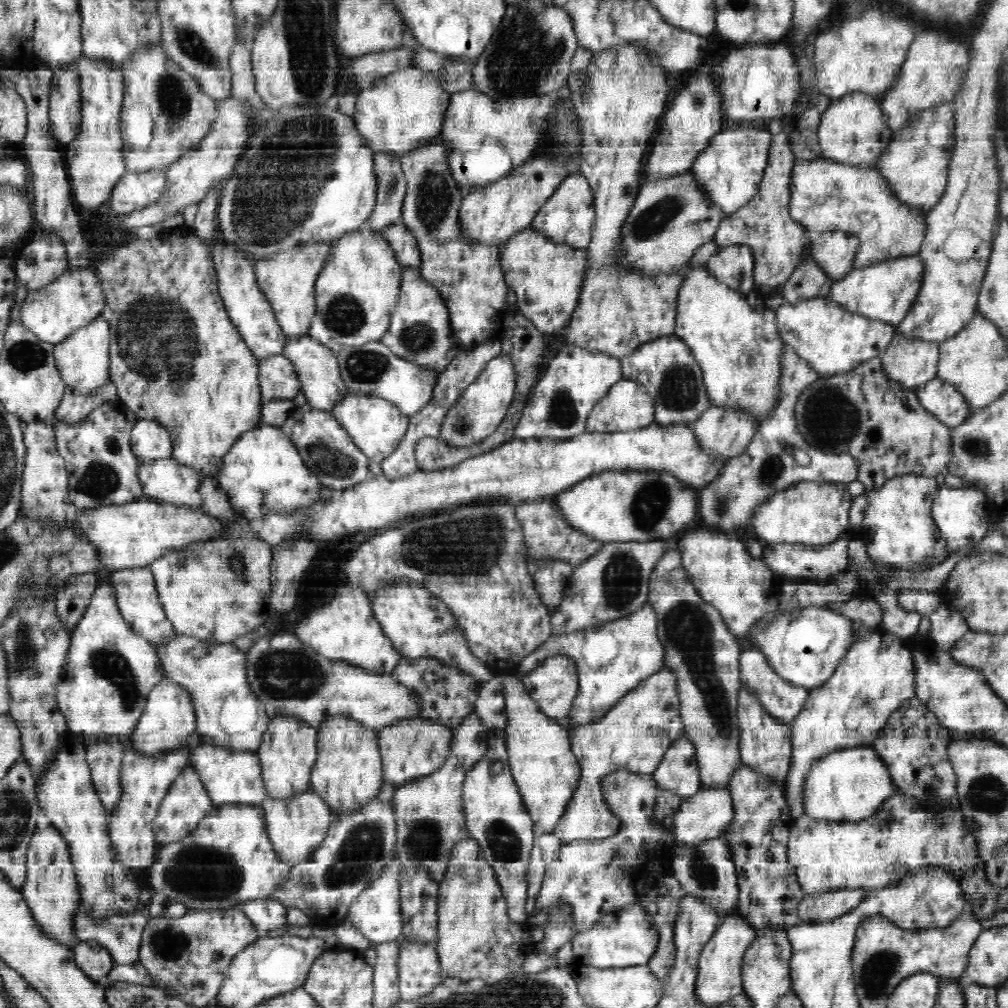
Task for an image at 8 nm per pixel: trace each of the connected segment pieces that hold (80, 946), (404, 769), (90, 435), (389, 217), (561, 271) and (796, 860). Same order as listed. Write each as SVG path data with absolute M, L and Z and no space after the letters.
M93 941L78 942L74 949L75 963L96 983L104 986L108 973L114 967L111 955Z
M424 718L404 719L392 727L380 729L379 750L383 780L399 786L432 775L432 772L442 767L451 752L453 729Z
M120 399L107 400L81 421L68 423L55 418L57 449L65 460L68 500L80 512L106 506L120 506L143 498L137 473L137 457L132 452L131 430L139 418Z
M376 151L374 171L378 175L378 192L375 207L367 222L375 230L402 224L407 180L403 175L399 153Z
M532 226L521 229L520 232L497 245L497 248L500 250L506 285L516 293L520 314L528 318L540 332L554 332L554 330L560 330L562 326L566 326L568 318L576 310L578 296L583 288L582 280L585 280L587 272L587 250L556 243Z
M902 793L889 797L872 816L860 820L816 820L806 814L797 817L789 832L787 857L805 895L846 889L880 889L904 878L908 870L912 872L926 864L948 864L948 868L956 872L956 878L961 882L960 872L974 872L974 868L968 868L968 864L976 864L976 860L980 860L976 852L976 840L972 840L972 832L968 832L959 808L950 814L942 811L939 815L932 815L930 811L926 813L912 796Z

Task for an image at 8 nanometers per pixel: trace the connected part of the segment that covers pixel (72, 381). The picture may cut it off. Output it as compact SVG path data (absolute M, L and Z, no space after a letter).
M102 315L96 317L92 322L88 322L80 329L74 330L65 337L64 340L55 344L54 354L55 363L59 368L60 374L63 377L65 387L73 388L72 391L76 394L81 394L81 396L91 398L94 396L102 386L104 386L108 380L110 380L110 359L109 359L109 332L111 331L111 326Z

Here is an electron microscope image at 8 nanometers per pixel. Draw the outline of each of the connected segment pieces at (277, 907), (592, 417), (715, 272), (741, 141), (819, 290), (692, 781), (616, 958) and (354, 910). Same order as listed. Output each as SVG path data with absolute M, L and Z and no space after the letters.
M272 898L247 900L239 906L250 917L259 937L266 937L266 932L286 926L287 909Z
M622 378L609 389L608 395L597 401L587 420L587 431L593 433L626 432L644 428L655 422L655 404L643 385Z
M736 244L720 247L707 263L708 272L712 277L719 278L720 282L728 285L743 295L754 292L752 250L748 245Z
M736 128L722 130L708 146L696 157L690 172L704 185L712 201L722 208L723 216L728 217L756 196L760 181L763 179L767 160L770 156L771 140L774 138L768 130L756 128Z
M812 256L800 262L790 279L783 285L784 301L794 302L810 297L828 297L834 282L828 279Z
M686 738L674 741L652 776L660 792L674 792L682 799L698 794L702 788L693 743Z
M634 901L622 909L614 909L612 912L605 913L592 928L584 932L577 932L571 943L576 964L583 964L592 968L624 968L647 965L659 946L659 931L655 927L654 917L647 912L646 907L640 901Z
M392 860L382 870L377 880L368 884L360 892L356 900L349 905L346 920L350 921L368 940L376 945L396 941L403 933L403 915L401 912L401 866L396 860Z

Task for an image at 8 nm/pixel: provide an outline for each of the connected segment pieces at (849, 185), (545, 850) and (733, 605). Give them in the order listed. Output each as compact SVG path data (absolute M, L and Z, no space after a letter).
M820 157L797 161L791 176L790 213L807 230L835 229L852 234L858 242L858 256L854 268L867 268L889 259L918 255L925 238L926 215L919 207L900 202L890 190L888 182L874 165L850 165Z
M509 675L503 684L507 714L507 746L510 768L522 801L533 822L533 847L529 862L528 896L537 898L546 868L552 863L563 842L555 833L560 817L579 786L580 766L571 750L568 728L546 716L528 694L518 677Z
M693 528L682 534L678 549L681 564L698 594L720 611L725 626L735 637L750 632L760 619L778 612L783 579L776 576L761 558L753 558L743 541Z

